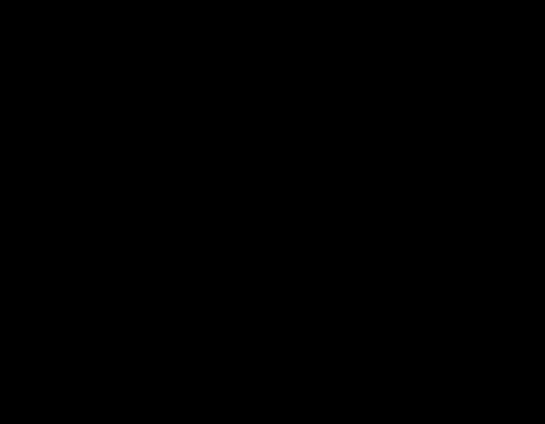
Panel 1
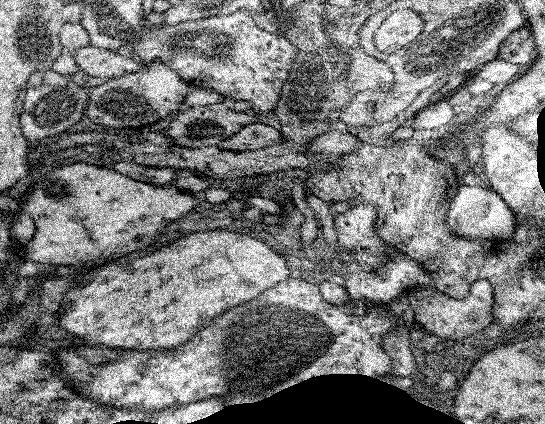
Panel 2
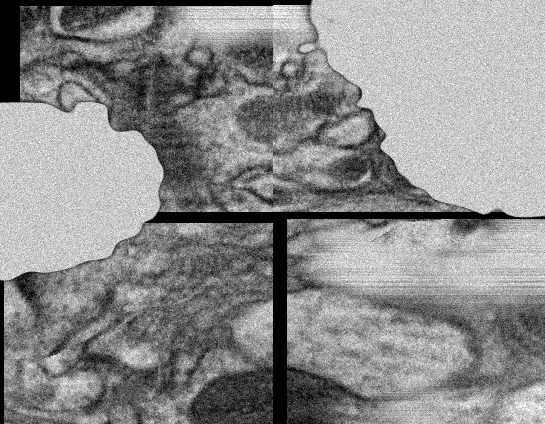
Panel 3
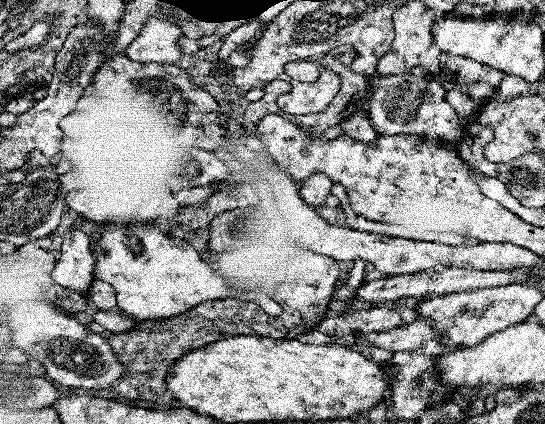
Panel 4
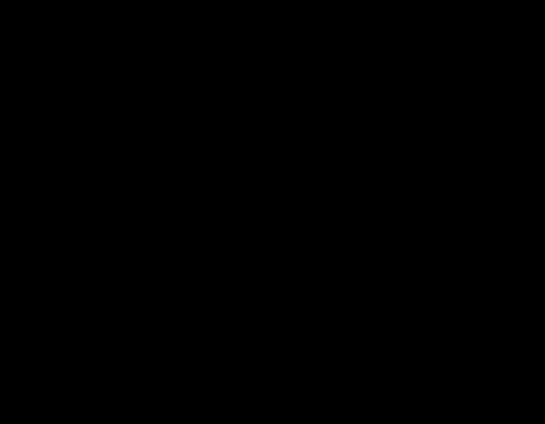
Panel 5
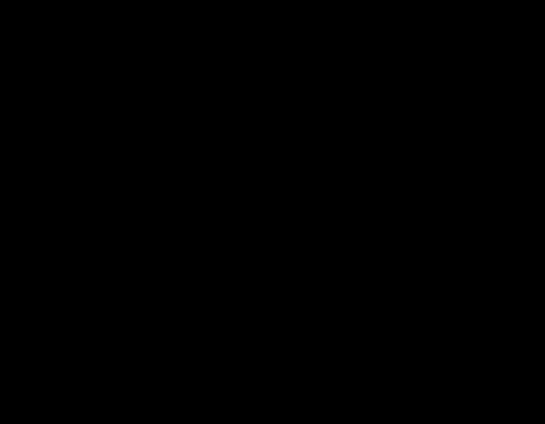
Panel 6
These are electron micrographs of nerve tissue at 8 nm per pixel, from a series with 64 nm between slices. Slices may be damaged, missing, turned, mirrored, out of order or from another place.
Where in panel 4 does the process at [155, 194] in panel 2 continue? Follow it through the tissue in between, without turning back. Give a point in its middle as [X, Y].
[158, 281]

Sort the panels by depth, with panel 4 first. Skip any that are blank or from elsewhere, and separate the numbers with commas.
4, 3, 2

